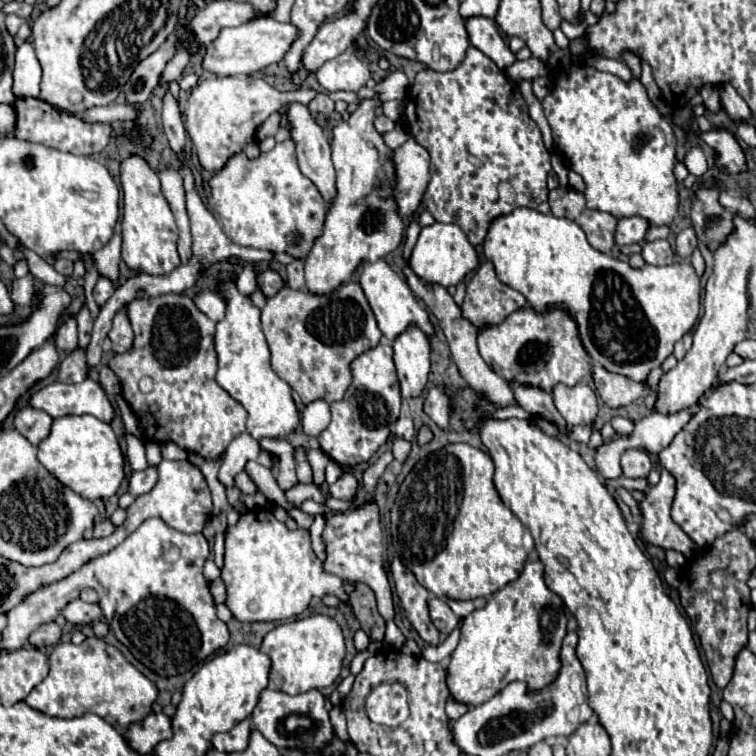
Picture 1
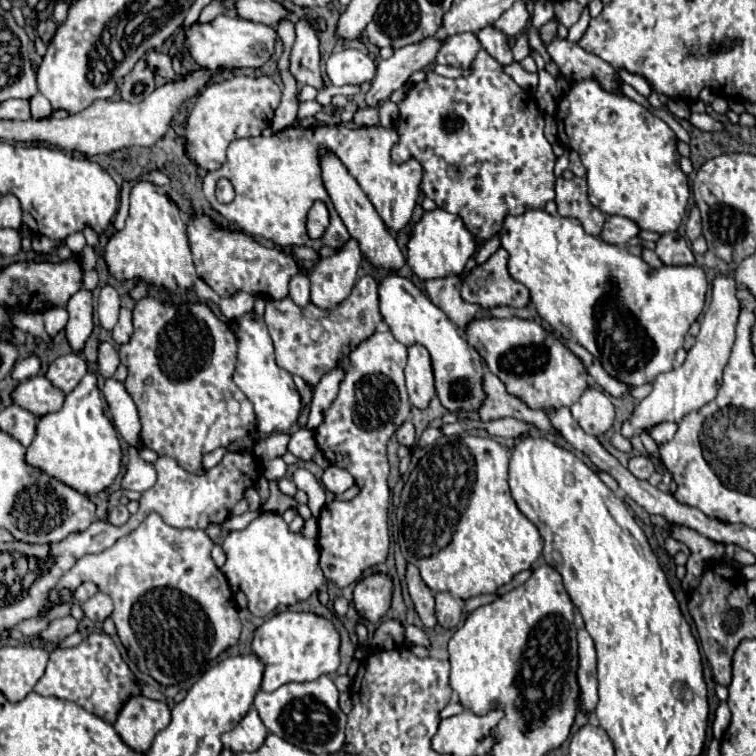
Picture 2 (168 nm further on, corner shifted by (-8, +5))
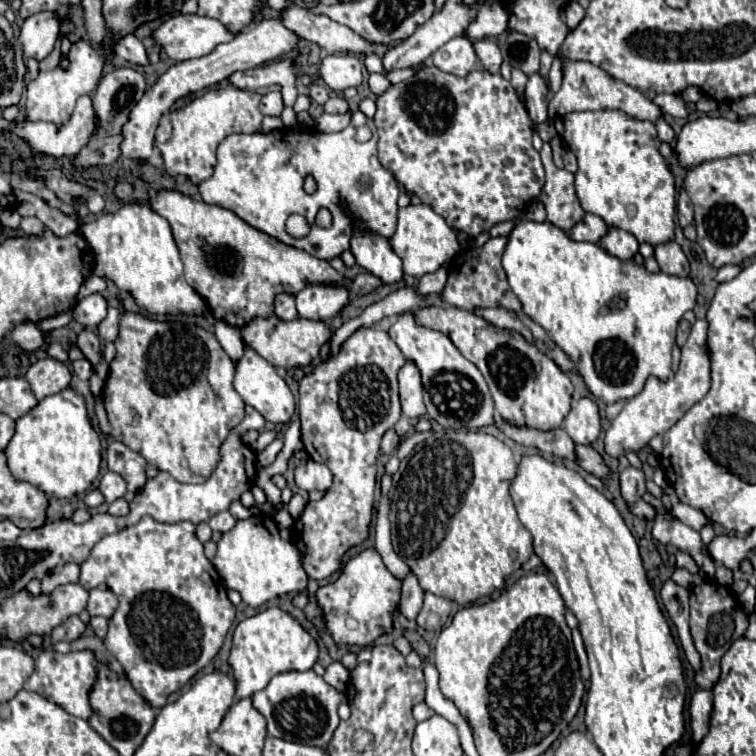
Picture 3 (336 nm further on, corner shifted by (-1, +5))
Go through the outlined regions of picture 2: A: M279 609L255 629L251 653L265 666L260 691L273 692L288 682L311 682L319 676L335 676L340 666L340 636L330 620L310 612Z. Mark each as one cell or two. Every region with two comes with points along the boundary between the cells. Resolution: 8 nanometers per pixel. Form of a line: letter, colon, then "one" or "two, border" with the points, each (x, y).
A: one

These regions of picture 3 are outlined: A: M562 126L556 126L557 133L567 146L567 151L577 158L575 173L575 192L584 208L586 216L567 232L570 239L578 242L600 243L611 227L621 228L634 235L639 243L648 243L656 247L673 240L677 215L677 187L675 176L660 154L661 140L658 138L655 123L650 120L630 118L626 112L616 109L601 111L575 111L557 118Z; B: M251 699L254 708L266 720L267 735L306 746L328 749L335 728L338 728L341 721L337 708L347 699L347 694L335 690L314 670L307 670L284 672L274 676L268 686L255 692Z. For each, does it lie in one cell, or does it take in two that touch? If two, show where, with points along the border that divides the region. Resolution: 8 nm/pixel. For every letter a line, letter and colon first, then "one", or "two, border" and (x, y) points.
A: two, border (587, 213), (599, 215), (611, 226)
B: one

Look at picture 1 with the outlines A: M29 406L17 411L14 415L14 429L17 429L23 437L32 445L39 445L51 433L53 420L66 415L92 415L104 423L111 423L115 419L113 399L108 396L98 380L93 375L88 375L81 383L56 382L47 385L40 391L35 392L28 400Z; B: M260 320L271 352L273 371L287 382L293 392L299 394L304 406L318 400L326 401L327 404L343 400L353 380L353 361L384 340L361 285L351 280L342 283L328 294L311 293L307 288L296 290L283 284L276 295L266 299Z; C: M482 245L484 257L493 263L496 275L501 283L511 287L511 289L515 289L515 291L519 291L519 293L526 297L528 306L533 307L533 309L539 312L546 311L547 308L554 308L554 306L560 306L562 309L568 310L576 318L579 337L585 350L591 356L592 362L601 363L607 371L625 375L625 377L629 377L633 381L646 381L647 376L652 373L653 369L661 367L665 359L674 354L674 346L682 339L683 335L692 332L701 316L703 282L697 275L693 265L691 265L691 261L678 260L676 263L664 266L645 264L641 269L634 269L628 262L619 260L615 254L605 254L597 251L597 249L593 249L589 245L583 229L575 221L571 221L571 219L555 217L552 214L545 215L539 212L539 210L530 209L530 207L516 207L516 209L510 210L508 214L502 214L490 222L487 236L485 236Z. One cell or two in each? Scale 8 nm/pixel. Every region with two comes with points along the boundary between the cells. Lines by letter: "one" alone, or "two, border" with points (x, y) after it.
A: two, border (29, 406), (41, 408), (53, 419)
B: one
C: one

